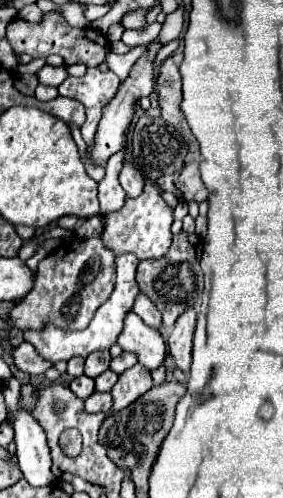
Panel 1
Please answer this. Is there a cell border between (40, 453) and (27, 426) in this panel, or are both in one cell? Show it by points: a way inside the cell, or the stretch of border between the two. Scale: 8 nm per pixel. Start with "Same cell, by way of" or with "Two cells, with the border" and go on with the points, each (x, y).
Same cell, by way of (41, 452)

